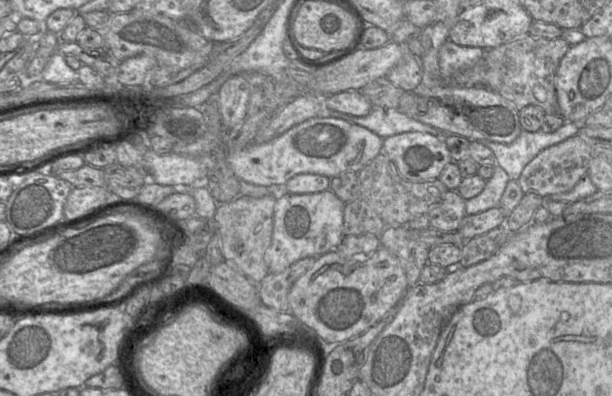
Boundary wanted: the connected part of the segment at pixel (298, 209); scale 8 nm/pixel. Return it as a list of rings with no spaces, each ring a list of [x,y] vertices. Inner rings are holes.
[[[330,189],[308,194],[279,192],[274,206],[272,242],[266,252],[269,273],[280,273],[306,257],[336,250],[343,239],[344,203]]]

